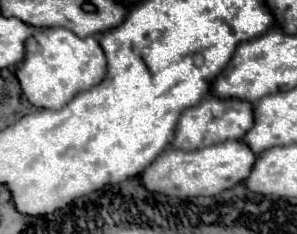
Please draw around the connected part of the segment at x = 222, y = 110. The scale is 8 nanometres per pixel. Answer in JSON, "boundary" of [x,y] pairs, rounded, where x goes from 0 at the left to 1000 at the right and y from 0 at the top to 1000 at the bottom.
{"boundary":[[[694,410],[667,453],[626,462],[593,530],[579,632],[599,641],[667,641],[754,598],[808,598],[848,547],[848,453],[808,427],[734,427],[727,410]]]}

